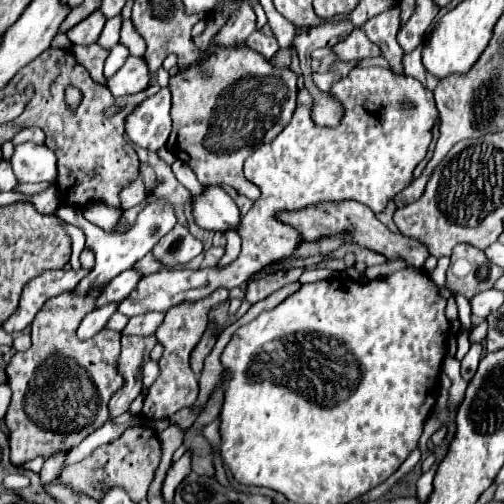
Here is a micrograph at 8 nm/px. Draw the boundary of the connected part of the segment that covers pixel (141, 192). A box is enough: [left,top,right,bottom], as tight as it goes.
[121,174,147,210]

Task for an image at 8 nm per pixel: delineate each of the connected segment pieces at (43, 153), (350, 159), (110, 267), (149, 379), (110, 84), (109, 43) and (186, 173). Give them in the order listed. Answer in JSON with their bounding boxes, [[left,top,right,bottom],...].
[[11,142,57,182],[119,66,439,318],[55,198,177,294],[141,360,159,394],[107,55,149,98],[99,16,121,48],[171,159,204,195]]

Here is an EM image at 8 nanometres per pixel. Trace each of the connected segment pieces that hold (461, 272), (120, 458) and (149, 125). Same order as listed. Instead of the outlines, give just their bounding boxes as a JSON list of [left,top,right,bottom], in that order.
[[447,244,503,298],[59,426,161,502],[127,88,171,150]]

